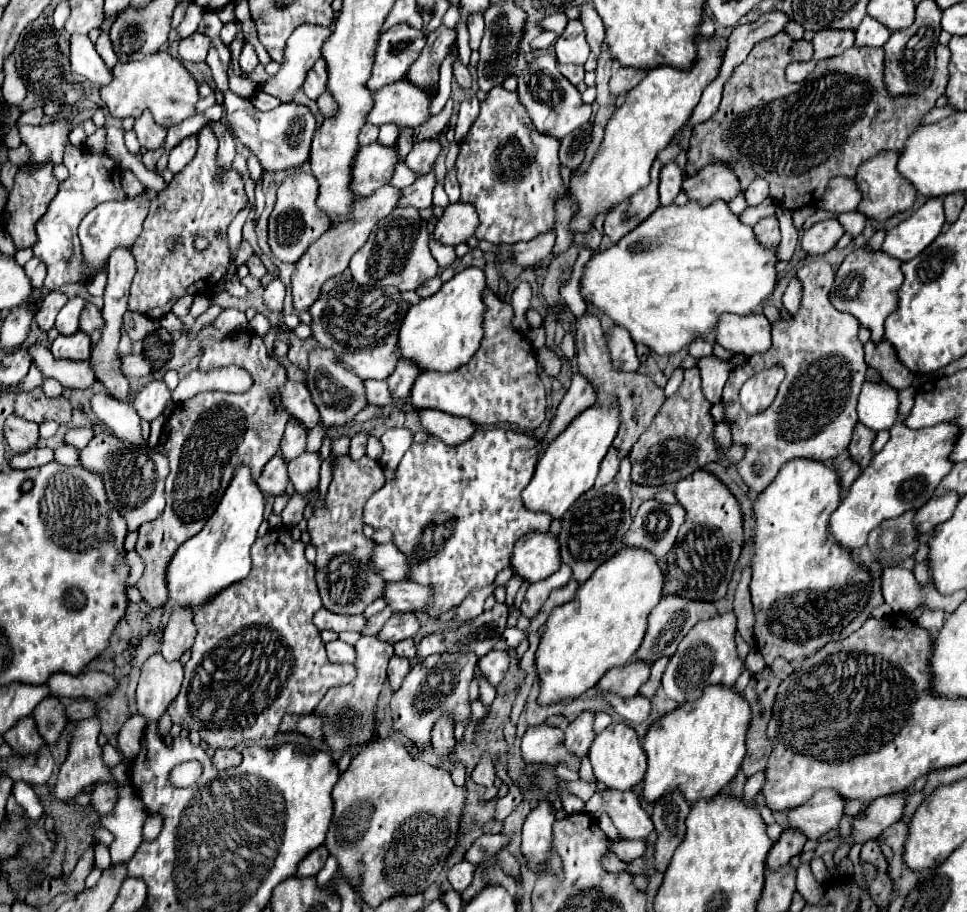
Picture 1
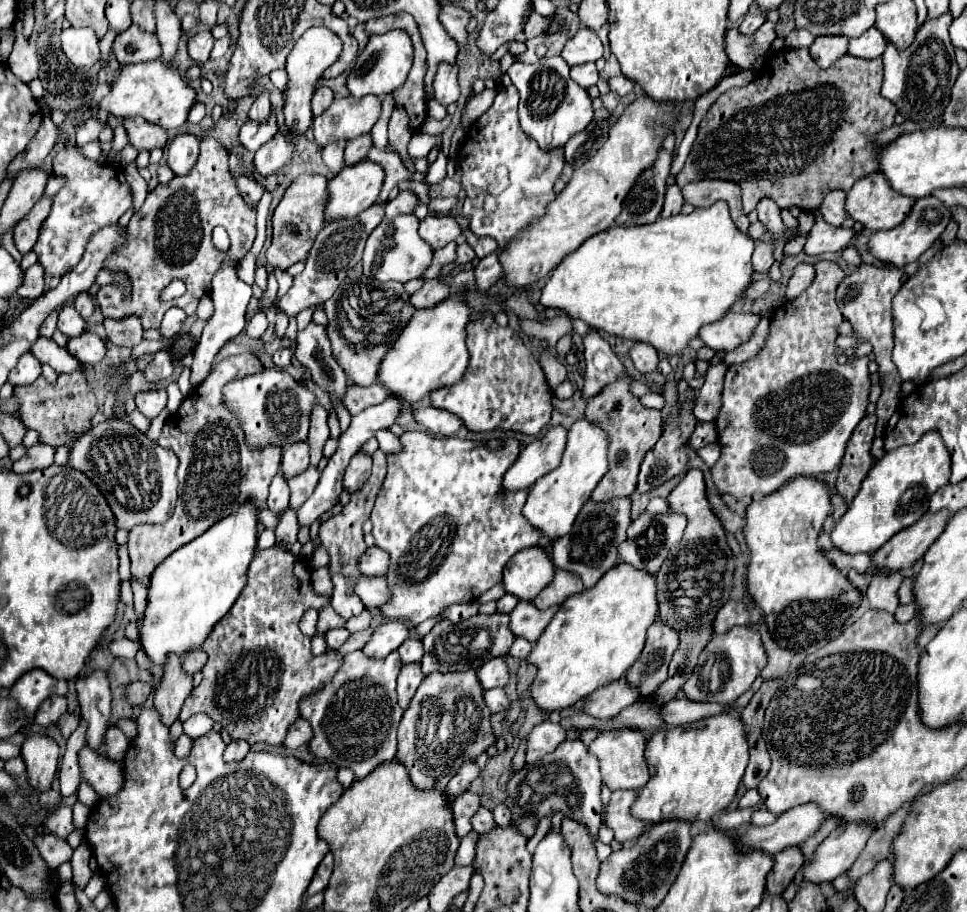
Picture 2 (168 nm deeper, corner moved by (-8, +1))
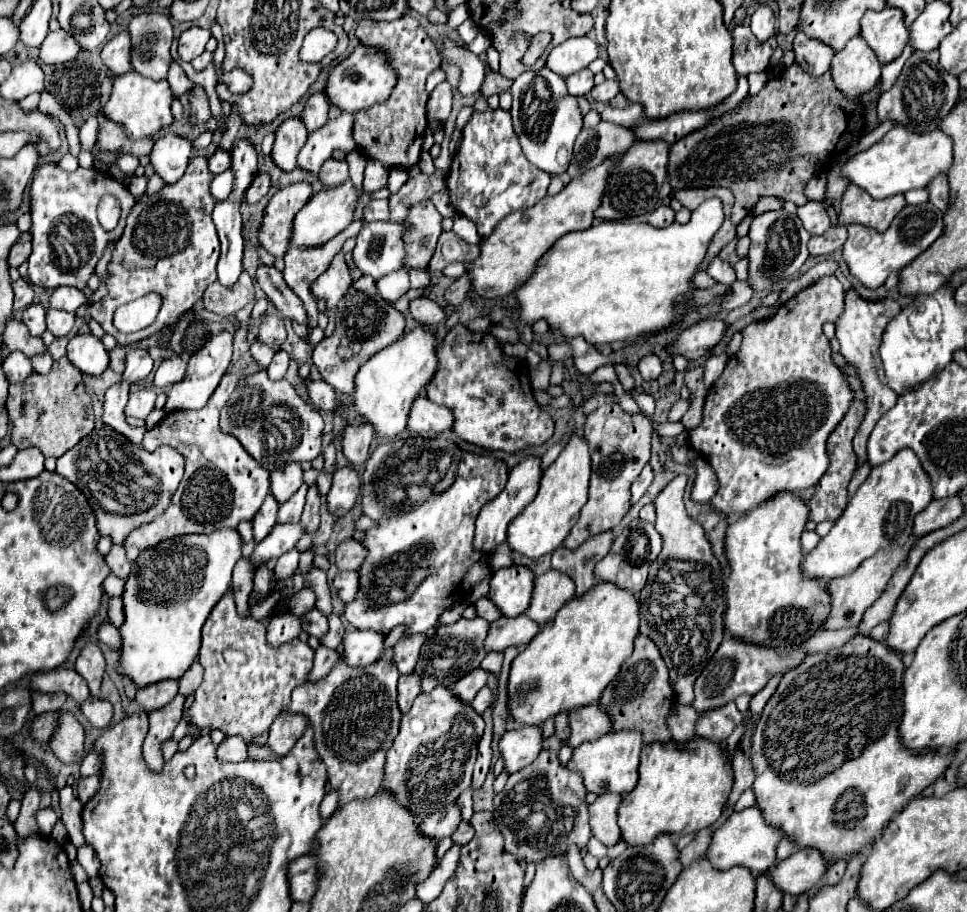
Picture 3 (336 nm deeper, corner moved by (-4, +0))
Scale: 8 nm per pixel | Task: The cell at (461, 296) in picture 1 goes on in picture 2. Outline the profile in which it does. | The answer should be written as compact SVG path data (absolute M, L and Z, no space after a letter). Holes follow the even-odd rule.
M466 289L450 293L444 301L430 309L418 309L410 323L402 329L402 335L394 347L382 359L378 381L388 387L388 393L400 395L406 405L420 401L434 389L458 383L470 363L470 353L466 347L466 325L470 317L472 309L466 301Z

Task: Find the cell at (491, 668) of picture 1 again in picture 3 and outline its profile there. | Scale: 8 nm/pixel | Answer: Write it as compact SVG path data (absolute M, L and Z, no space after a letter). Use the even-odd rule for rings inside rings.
M476 668L472 672L468 672L466 676L462 676L458 682L454 682L452 686L452 692L456 698L460 698L464 704L470 704L472 698L478 694L478 690L486 684L488 680L488 672L482 670L482 668Z

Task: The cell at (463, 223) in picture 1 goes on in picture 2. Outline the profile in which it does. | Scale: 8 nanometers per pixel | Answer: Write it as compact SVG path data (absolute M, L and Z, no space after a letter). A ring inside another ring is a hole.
M428 215L426 219L420 221L420 237L428 245L432 245L432 249L440 249L460 235L462 235L462 229L458 221L454 221L454 217L450 215L444 215L444 217Z

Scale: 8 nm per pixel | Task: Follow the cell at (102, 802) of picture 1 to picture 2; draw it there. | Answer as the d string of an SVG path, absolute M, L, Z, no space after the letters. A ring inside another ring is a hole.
M82 747L80 751L80 773L86 779L100 799L116 795L124 785L124 773L118 765L98 757L94 751Z

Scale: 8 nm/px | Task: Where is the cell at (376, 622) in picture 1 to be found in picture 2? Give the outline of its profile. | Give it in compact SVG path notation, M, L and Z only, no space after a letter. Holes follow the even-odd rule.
M368 627L368 629L364 629L364 631L358 631L358 633L350 635L348 641L346 641L346 645L342 645L342 649L338 649L338 653L348 655L348 653L352 653L352 651L356 651L356 649L362 649L362 647L370 641L372 633L374 633L374 627Z

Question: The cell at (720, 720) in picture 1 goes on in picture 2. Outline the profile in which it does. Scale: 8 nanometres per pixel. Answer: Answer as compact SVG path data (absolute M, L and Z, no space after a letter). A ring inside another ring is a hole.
M722 711L710 715L702 721L702 727L666 727L650 737L646 743L646 761L650 767L650 781L638 793L636 803L632 805L634 817L644 823L658 823L662 819L686 819L686 821L704 821L708 823L714 815L728 807L734 799L738 783L748 765L748 737L744 721L734 711Z

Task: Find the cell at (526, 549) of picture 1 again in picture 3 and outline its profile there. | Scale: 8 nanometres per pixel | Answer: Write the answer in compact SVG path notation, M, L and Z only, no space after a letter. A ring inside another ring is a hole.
M524 566L500 568L490 580L488 600L506 618L516 618L526 612L534 586L534 574Z

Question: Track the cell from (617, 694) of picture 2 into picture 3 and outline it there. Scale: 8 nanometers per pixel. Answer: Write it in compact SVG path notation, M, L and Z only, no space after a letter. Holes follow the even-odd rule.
M590 704L584 708L576 708L568 714L570 718L570 736L566 740L568 746L578 748L582 742L594 742L602 734L610 730L610 722L598 714L598 704Z

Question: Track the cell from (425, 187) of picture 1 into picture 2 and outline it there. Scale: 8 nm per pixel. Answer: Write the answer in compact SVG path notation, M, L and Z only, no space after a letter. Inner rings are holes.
M400 191L396 199L390 199L386 205L386 219L402 215L402 213L414 213L416 205L420 203L420 197L414 191Z

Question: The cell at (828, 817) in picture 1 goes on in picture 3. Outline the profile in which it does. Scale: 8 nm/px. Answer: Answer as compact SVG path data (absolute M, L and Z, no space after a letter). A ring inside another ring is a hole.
M750 806L750 808L744 808L742 812L732 812L732 816L718 830L714 830L710 846L706 850L706 858L716 870L744 866L758 878L762 872L768 870L768 866L774 864L776 860L774 850L780 840L782 840L782 832L764 822L760 808Z

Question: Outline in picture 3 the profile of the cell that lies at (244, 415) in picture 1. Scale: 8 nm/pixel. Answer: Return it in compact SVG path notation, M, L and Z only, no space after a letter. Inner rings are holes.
M226 374L220 380L210 402L202 410L182 410L168 414L154 430L148 430L144 434L142 448L146 452L154 452L158 446L172 446L184 456L184 478L176 494L172 496L166 514L130 532L130 538L126 538L126 546L138 546L140 550L146 550L166 538L194 532L212 534L222 528L236 528L242 520L254 518L268 494L270 474L246 454L246 450L234 436L222 434L218 428L220 410L228 402L240 378L242 374Z

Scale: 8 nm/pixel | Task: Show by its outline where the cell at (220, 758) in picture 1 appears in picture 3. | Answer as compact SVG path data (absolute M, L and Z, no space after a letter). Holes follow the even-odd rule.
M226 736L216 750L218 760L222 762L242 762L246 760L246 742L238 736Z

